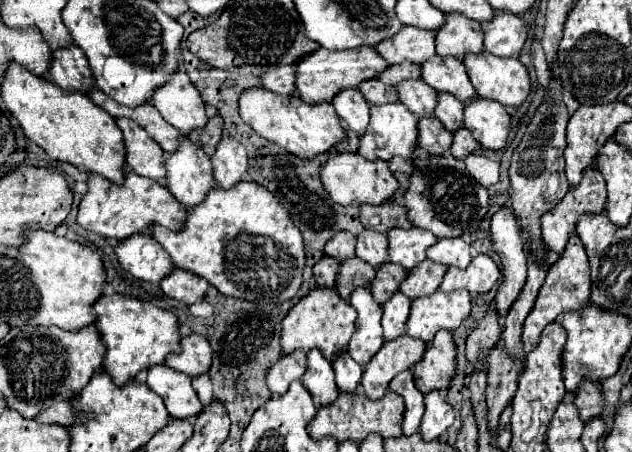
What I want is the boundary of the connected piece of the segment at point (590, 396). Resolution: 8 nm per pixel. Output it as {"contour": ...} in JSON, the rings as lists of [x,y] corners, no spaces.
{"contour":[[[584,382],[584,384],[580,386],[580,390],[578,390],[576,394],[568,394],[566,400],[572,400],[572,402],[576,404],[576,408],[580,410],[580,418],[582,418],[584,422],[602,416],[604,400],[602,400],[600,390],[598,390],[596,384],[592,384],[592,382]]]}

